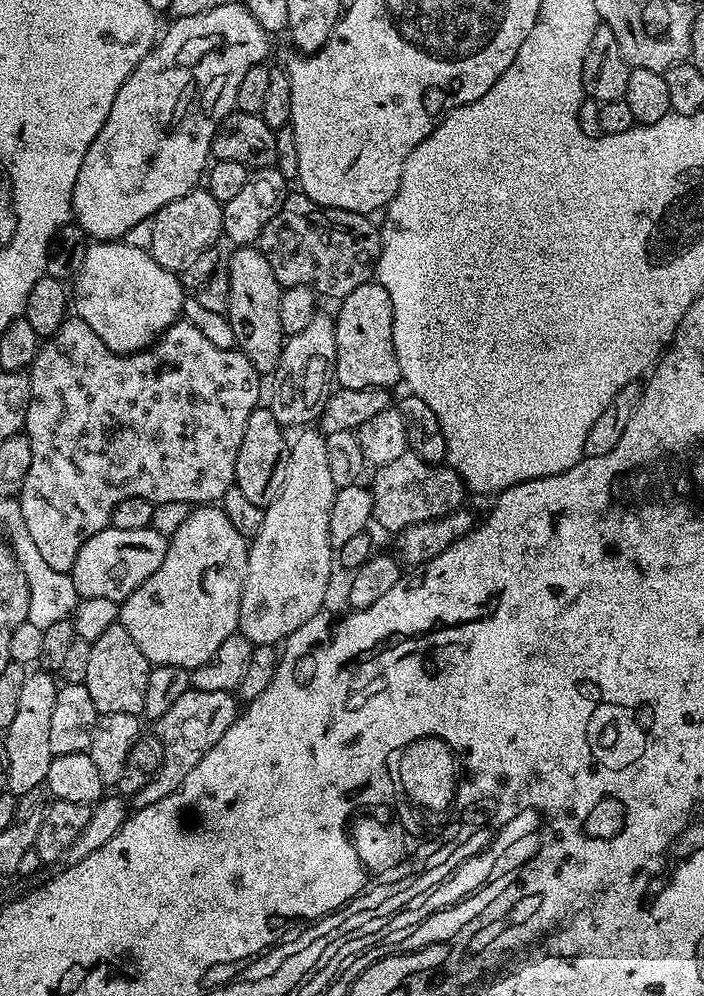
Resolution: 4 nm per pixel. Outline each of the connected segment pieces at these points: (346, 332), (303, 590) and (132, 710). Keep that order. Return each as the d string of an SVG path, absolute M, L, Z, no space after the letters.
M369 282L358 286L358 290L350 290L340 301L340 309L334 312L336 321L336 363L334 365L334 380L341 388L387 388L395 389L395 384L401 383L398 358L394 354L394 314L390 306L390 294L379 282Z
M304 430L297 440L291 441L286 458L286 478L278 486L274 502L264 509L262 530L251 537L248 549L248 565L244 568L244 585L240 598L239 635L252 643L279 645L287 640L302 622L314 618L324 605L324 595L328 592L328 579L334 568L334 549L330 542L330 506L336 497L336 484L330 478L330 460L324 436L319 431Z
M117 622L114 626L110 626L110 630L103 631L102 634L98 634L96 640L91 641L90 659L83 683L86 690L90 690L90 699L94 701L97 713L140 716L144 711L144 703L146 702L146 682L149 671L149 657L144 656L142 650L138 650L138 646L134 644L134 638L130 638L130 634L126 634L123 626Z

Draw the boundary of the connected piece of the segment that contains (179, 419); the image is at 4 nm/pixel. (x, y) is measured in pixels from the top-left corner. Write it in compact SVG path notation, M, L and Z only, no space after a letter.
M70 314L58 326L58 330L41 343L38 354L30 369L30 406L26 410L26 422L23 435L30 442L30 470L26 470L26 478L20 487L18 497L23 517L26 518L27 529L36 549L42 554L43 561L52 570L71 573L74 558L78 550L94 534L98 534L112 523L114 506L122 502L122 498L146 498L153 504L162 502L186 502L190 506L212 506L223 501L226 490L236 483L236 463L238 462L238 446L242 446L242 434L246 434L246 422L256 408L261 407L260 400L261 373L236 348L219 348L212 345L189 320L183 318L171 324L161 336L155 337L154 343L141 352L121 354L110 350L86 322L75 314Z

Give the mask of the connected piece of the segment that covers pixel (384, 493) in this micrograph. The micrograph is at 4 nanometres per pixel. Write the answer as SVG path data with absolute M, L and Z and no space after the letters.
M408 451L394 462L375 469L376 477L370 481L372 489L372 519L381 524L391 534L399 534L404 528L418 522L436 520L455 512L465 503L466 489L464 480L444 464L428 464L418 454Z

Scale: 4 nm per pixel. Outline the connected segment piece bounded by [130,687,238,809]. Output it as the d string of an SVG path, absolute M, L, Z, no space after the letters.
M189 687L187 692L162 714L162 718L155 721L155 739L162 742L162 766L156 771L156 777L148 781L141 792L136 792L130 798L133 809L154 806L154 802L166 798L166 794L174 794L182 782L186 782L186 774L198 766L198 762L212 749L214 742L230 730L230 726L238 715L238 700L233 693L226 690L198 690Z

